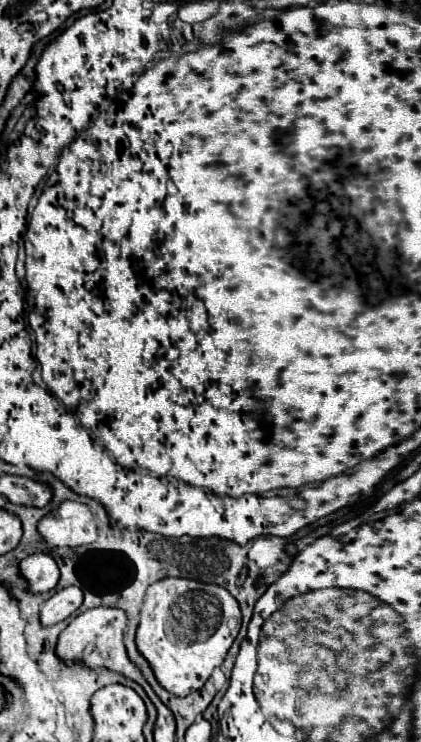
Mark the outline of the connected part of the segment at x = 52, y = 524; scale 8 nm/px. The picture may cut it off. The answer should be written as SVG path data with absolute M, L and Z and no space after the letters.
M63 502L55 514L47 514L39 526L39 534L51 548L75 548L95 542L97 526L91 510L81 502Z

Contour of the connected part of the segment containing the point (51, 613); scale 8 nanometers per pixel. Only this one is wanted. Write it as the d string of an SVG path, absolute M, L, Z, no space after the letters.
M67 586L55 592L43 606L41 606L41 626L53 626L67 616L71 616L83 602L83 592L77 586Z

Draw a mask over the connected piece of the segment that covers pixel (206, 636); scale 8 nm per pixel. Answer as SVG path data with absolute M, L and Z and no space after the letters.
M163 578L147 588L135 642L157 682L173 696L187 696L203 688L211 672L223 664L239 628L239 604L225 588L185 578Z

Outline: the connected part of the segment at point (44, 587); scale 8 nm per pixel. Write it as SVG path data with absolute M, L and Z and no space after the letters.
M33 554L23 558L19 564L19 574L27 580L27 586L33 594L49 592L59 582L59 568L49 554Z

